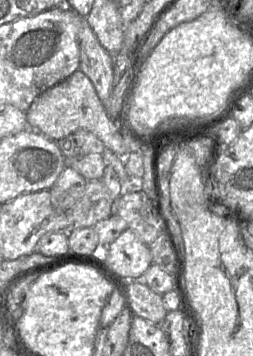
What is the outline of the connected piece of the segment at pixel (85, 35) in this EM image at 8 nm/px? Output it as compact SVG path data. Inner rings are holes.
M78 16L79 70L91 81L100 101L111 95L113 83L113 58L99 42L87 19Z

